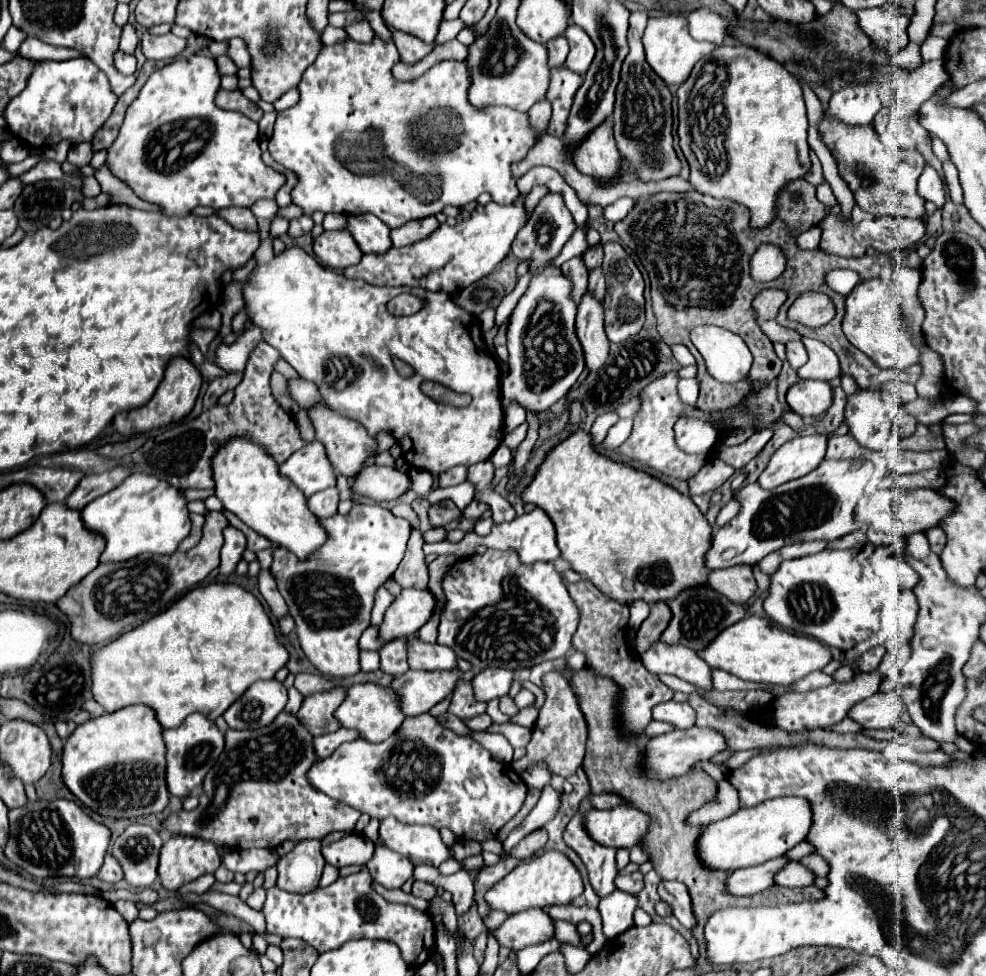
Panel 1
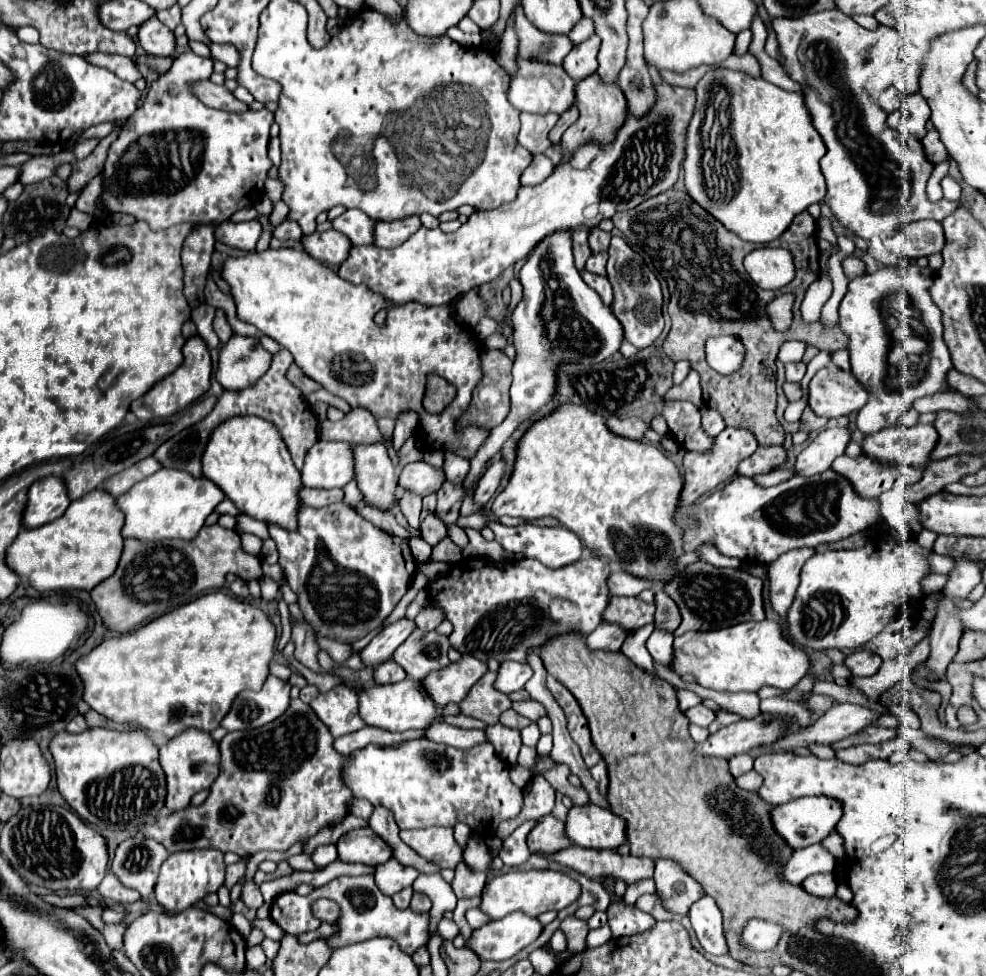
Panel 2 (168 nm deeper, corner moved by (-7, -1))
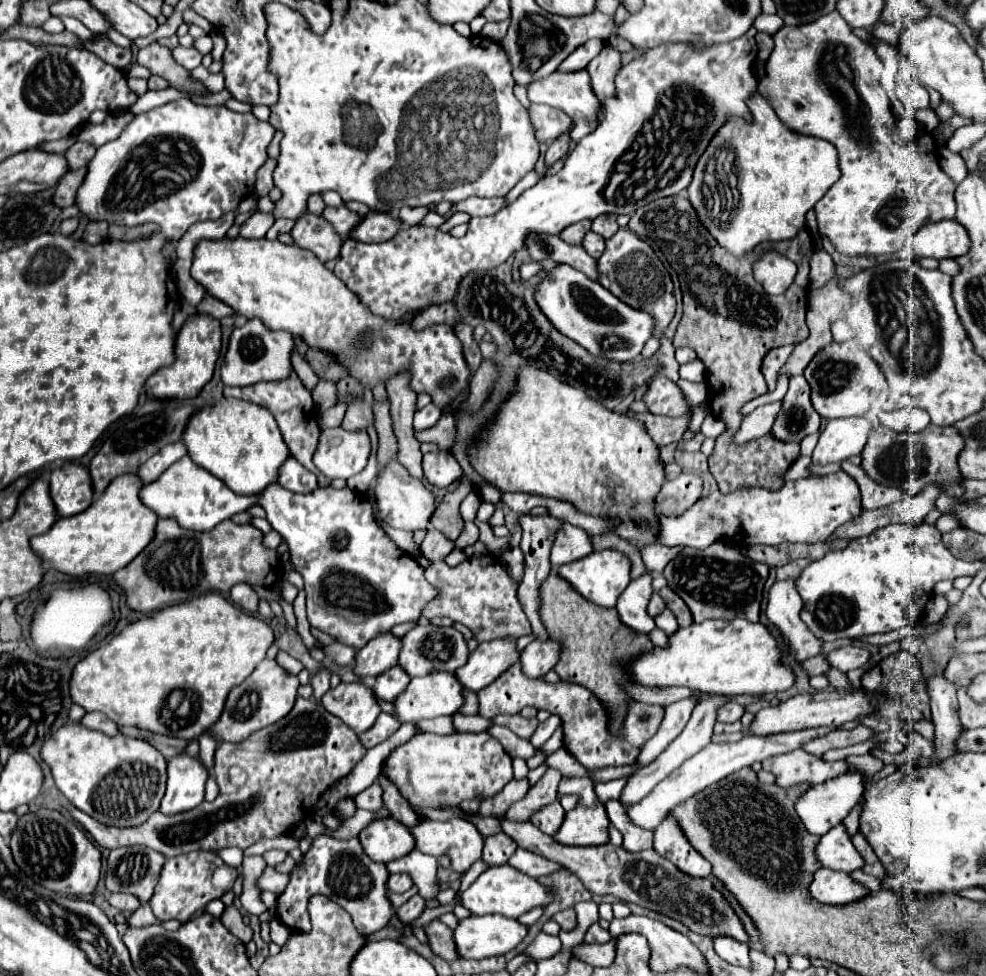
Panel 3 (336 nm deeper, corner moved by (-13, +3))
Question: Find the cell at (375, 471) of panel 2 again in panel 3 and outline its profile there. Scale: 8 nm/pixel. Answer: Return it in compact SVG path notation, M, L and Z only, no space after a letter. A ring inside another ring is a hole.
M391 461L387 467L381 469L381 475L377 475L375 493L377 493L379 517L387 525L405 531L417 531L429 527L429 519L435 511L435 495L431 493L431 489L425 487L423 479L411 477L409 471L399 461Z

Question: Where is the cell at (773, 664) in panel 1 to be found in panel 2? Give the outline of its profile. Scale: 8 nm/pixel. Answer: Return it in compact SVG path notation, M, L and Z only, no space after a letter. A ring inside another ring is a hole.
M763 619L675 637L675 661L671 669L677 675L693 673L699 685L715 691L757 691L763 685L791 689L811 669L811 657L781 635L777 621Z

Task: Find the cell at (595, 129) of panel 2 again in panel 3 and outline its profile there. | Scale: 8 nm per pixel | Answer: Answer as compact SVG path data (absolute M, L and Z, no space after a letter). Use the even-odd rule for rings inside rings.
M605 45L603 51L587 65L587 71L591 75L591 85L595 95L601 99L601 103L615 95L615 87L613 87L613 79L617 75L621 67L621 57L619 51L613 49L611 45Z

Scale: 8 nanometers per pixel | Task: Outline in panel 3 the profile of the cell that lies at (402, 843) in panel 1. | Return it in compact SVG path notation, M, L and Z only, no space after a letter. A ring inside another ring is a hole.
M451 817L447 821L421 821L411 833L421 853L433 857L445 853L451 861L451 869L459 875L467 873L467 869L481 857L483 835L465 819Z

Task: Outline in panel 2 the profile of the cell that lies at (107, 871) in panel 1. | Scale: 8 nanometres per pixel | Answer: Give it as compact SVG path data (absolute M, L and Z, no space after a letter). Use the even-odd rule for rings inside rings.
M111 873L105 875L105 879L99 883L97 891L101 893L103 899L115 899L119 903L133 903L141 897L137 891L131 891L129 887L123 887L119 883L119 879L115 879L115 875L111 875Z

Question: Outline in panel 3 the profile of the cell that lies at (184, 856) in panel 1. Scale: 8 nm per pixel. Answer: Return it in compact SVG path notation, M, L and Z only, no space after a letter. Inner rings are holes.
M191 851L189 855L179 855L173 859L167 859L161 875L159 875L159 883L155 887L153 897L149 899L151 911L159 921L169 921L169 919L177 919L181 923L189 921L191 915L195 915L195 911L205 909L205 905L213 899L219 899L227 889L215 887L211 883L211 873L217 867L223 867L225 863L211 851Z

